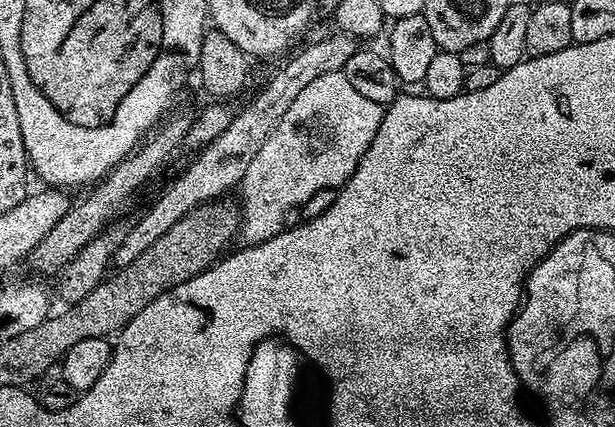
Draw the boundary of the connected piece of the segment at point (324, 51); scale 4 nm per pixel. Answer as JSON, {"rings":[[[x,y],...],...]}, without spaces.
{"rings":[[[339,31],[333,34],[333,37],[320,37],[317,41],[310,42],[305,49],[297,48],[287,58],[289,61],[261,87],[260,94],[241,113],[233,112],[230,127],[226,127],[226,131],[222,131],[218,139],[199,150],[195,154],[196,158],[157,195],[156,202],[140,218],[135,218],[130,227],[130,235],[126,235],[126,239],[122,239],[122,243],[118,243],[118,249],[112,253],[113,266],[134,263],[134,259],[138,259],[138,255],[142,255],[142,251],[146,251],[146,247],[154,243],[154,239],[166,235],[166,231],[170,231],[170,227],[174,227],[178,219],[194,212],[199,205],[207,205],[210,201],[231,194],[239,186],[240,180],[246,175],[246,167],[250,167],[254,155],[262,151],[262,143],[266,143],[278,119],[286,115],[286,107],[294,99],[294,95],[302,92],[306,83],[314,83],[318,75],[341,72],[346,59],[356,53],[357,38],[347,37]]]}

